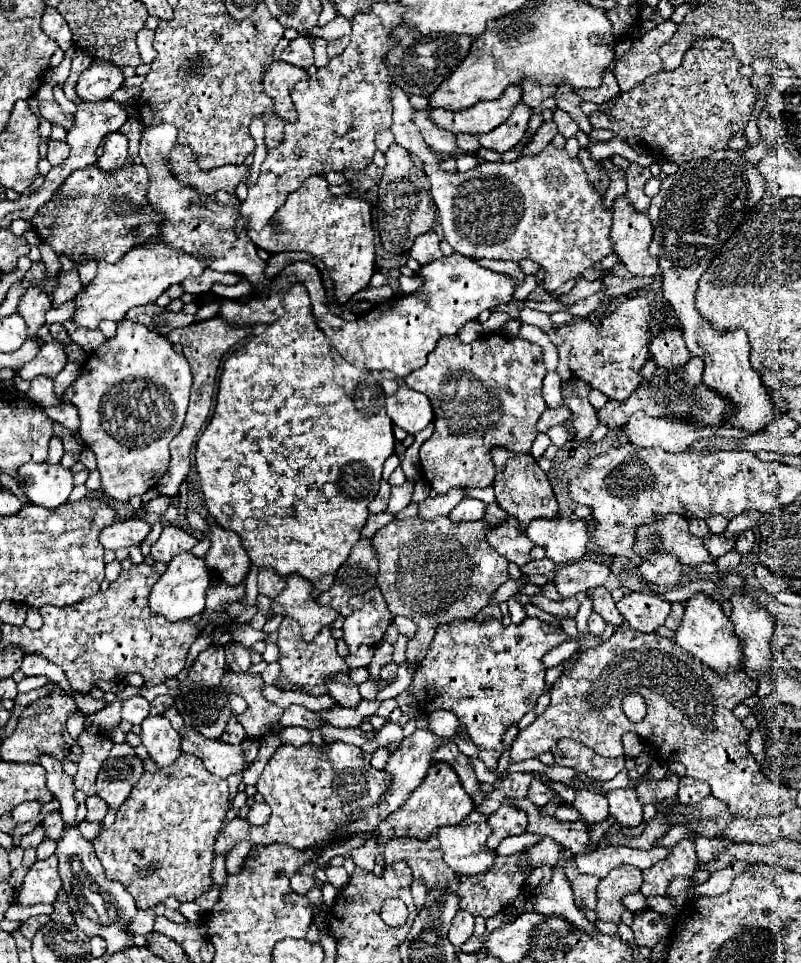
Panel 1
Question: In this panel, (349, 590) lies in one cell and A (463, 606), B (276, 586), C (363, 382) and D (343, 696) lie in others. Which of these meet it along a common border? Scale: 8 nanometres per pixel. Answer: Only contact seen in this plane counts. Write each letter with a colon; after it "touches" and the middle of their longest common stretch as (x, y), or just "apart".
A: touches (378, 559)
B: apart
C: touches (340, 566)
D: apart

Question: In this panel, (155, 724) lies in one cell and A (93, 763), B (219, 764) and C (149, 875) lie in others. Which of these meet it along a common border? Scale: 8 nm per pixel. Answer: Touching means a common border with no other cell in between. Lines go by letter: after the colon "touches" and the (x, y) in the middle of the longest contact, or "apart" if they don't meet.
A: apart
B: touches (176, 731)
C: touches (171, 763)

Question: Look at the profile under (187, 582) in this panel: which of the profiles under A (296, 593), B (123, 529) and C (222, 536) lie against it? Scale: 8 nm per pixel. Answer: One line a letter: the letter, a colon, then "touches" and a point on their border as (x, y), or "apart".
A: apart
B: apart
C: touches (207, 565)

